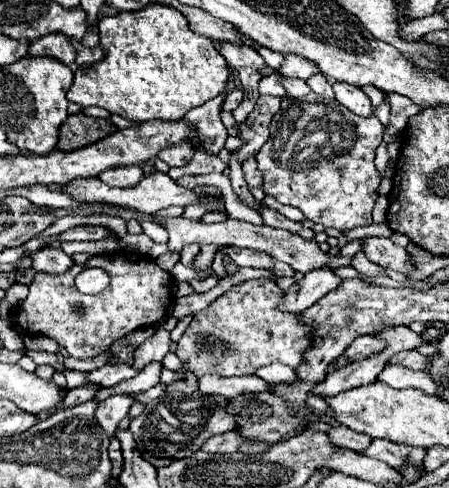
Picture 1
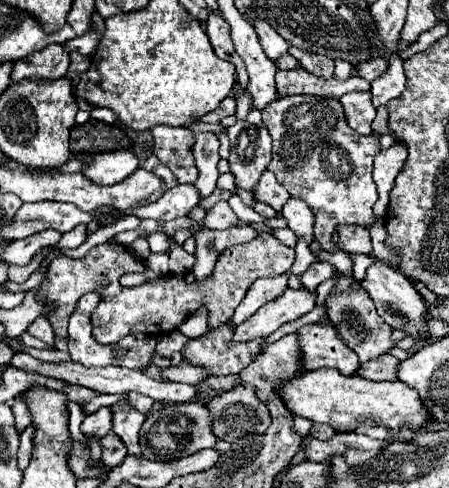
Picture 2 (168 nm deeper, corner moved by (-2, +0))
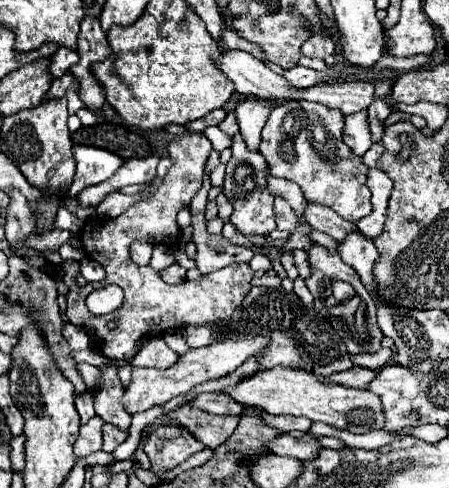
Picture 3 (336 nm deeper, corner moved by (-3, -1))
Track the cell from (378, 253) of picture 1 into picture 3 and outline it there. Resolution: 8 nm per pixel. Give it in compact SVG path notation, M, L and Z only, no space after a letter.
M307 204L307 222L319 230L329 234L337 244L341 244L345 240L347 234L357 232L357 226L345 218L341 218L337 212L325 208L325 206L317 206L317 204Z

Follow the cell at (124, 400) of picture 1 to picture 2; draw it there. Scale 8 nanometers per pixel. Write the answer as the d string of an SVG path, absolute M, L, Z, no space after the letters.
M102 407L100 411L88 415L82 425L80 425L82 433L88 437L88 439L100 439L104 437L110 429L112 429L112 413L108 407Z

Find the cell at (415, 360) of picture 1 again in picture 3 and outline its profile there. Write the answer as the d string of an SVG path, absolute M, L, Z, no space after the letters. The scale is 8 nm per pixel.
M353 366L347 372L341 374L333 374L329 378L325 378L327 382L337 382L343 386L351 386L351 388L367 388L369 382L377 376L377 368L367 368L367 366Z

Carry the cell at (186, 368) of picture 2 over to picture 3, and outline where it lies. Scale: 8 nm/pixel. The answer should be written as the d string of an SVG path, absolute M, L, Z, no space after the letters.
M251 334L251 336L243 336L243 338L225 338L225 340L213 342L211 346L189 350L187 354L179 356L179 360L167 370L133 366L131 368L131 384L125 390L125 408L131 414L135 414L135 412L143 412L143 410L153 408L153 406L161 406L179 394L187 394L193 386L197 386L201 382L221 378L221 376L233 372L249 356L255 356L267 344L269 344L269 338L263 334Z

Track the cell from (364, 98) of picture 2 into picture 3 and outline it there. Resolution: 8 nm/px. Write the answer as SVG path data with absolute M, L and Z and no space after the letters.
M367 110L353 112L345 116L345 130L343 130L345 144L359 156L363 156L371 146L371 128L367 120Z

